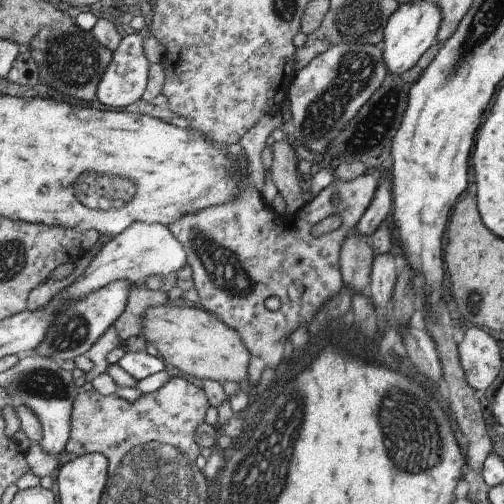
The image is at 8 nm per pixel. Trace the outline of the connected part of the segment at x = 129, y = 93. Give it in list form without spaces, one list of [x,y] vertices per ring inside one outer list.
[[[123,34],[122,40],[112,53],[101,81],[97,84],[95,97],[99,103],[107,108],[125,108],[127,105],[142,99],[148,80],[149,62],[145,58],[142,46],[143,35]]]

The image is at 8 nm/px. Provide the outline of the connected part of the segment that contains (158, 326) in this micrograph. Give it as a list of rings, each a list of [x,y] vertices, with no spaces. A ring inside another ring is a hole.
[[[166,302],[163,306],[151,308],[142,319],[143,334],[147,342],[155,344],[161,360],[175,367],[179,372],[199,380],[217,383],[240,383],[248,375],[250,355],[237,331],[197,305]]]

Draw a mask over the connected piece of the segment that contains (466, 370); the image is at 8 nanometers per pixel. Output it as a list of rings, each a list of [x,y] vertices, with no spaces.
[[[470,326],[466,330],[457,343],[457,355],[464,380],[475,390],[485,390],[501,370],[497,342],[479,327]]]

